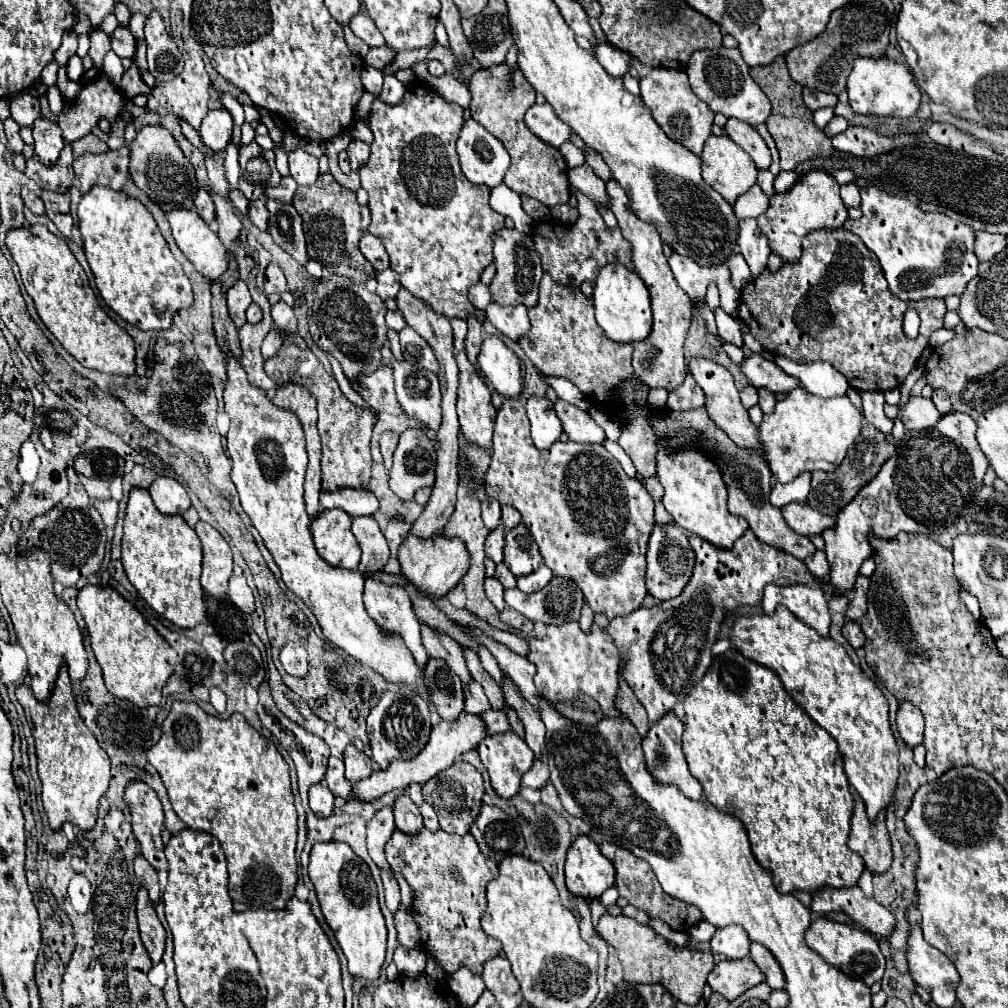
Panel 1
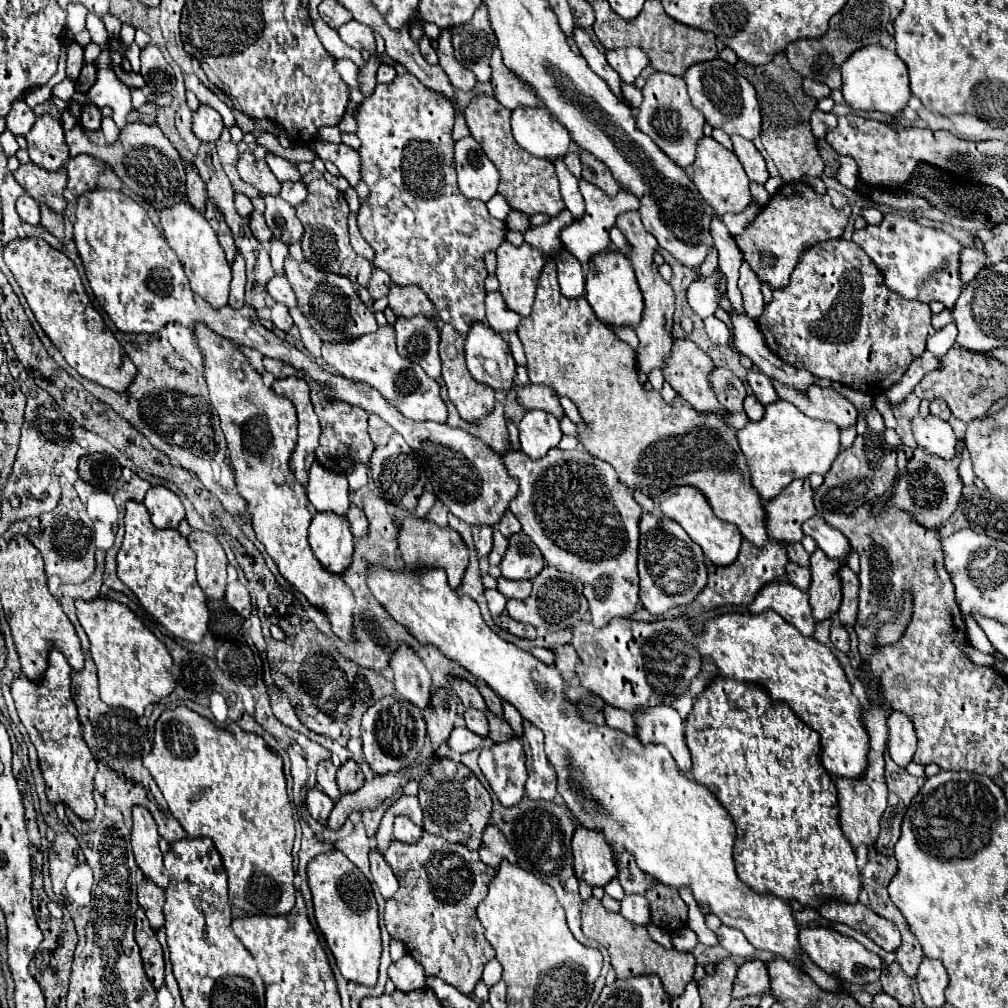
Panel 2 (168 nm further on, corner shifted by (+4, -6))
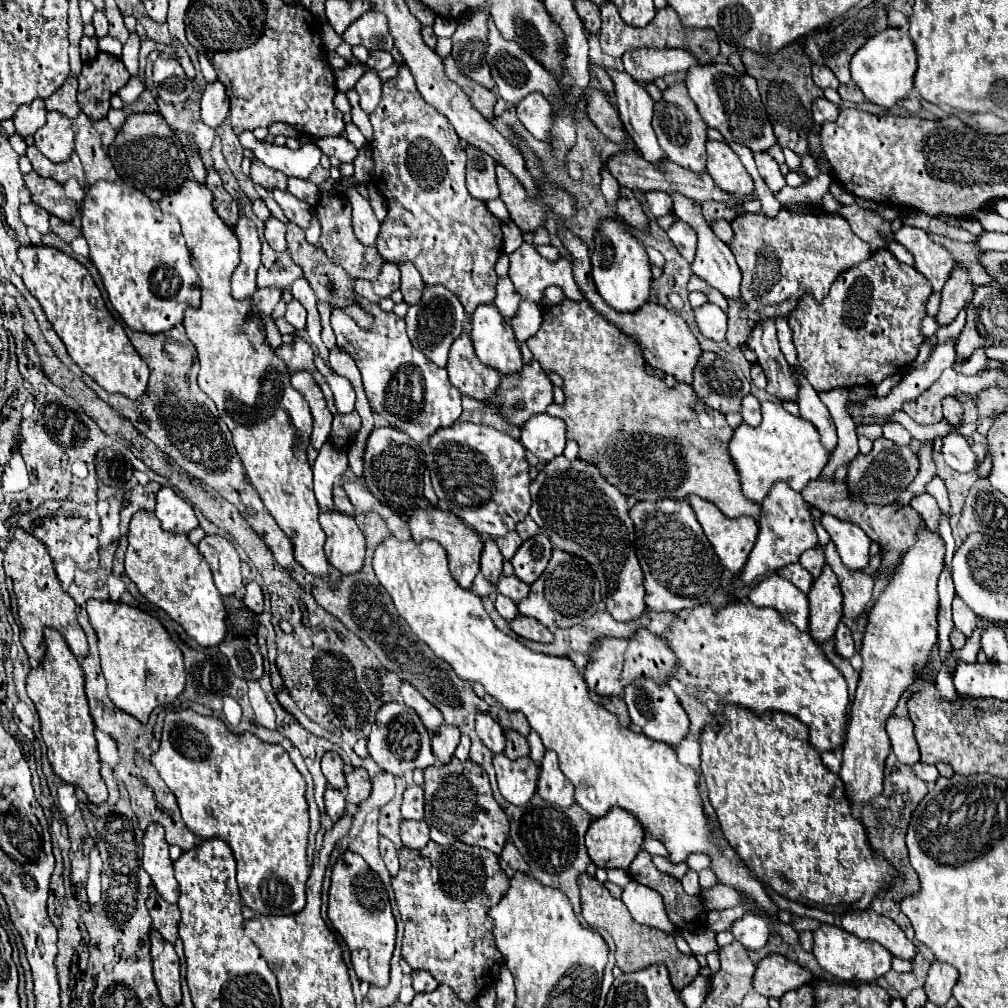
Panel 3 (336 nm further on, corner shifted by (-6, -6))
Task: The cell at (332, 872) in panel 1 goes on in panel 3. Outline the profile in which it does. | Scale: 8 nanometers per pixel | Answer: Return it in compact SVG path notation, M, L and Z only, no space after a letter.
M346 851L332 867L328 897L328 919L346 941L358 979L378 987L388 985L390 957L396 939L396 923L380 877L376 877L376 873L368 869L368 863L360 855Z

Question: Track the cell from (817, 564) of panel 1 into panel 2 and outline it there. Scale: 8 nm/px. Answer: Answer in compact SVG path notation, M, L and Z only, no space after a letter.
M788 563L786 567L786 575L788 575L788 581L790 585L806 591L808 585L810 585L810 571L806 567L800 567L796 563Z

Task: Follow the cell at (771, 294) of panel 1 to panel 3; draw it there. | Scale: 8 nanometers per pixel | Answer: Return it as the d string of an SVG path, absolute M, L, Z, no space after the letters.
M876 249L868 261L840 273L824 301L812 301L806 293L804 301L800 301L800 305L796 305L796 309L788 315L792 339L798 351L798 363L806 371L806 379L816 391L830 391L852 385L874 387L882 379L896 375L906 361L916 359L918 347L924 343L920 325L926 317L926 303L930 295L932 285L928 285L928 281L924 281L914 267L900 263L888 249Z

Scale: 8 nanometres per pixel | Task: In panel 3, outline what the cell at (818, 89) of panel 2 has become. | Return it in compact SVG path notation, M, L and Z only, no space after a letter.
M812 65L812 79L820 89L838 89L840 83L836 79L836 75L826 67L826 65Z

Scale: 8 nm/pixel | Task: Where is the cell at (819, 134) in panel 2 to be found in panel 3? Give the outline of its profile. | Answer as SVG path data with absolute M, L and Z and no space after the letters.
M816 99L814 103L812 103L812 117L814 117L814 121L818 123L818 125L822 125L822 123L826 123L826 121L836 121L836 117L838 117L838 113L840 113L840 107L838 105L834 105L834 103L830 103L828 99Z

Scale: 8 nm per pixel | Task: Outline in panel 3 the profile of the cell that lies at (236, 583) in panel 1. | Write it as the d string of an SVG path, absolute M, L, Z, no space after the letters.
M250 581L246 587L244 587L244 603L248 609L252 609L254 613L262 613L264 609L264 597L262 597L262 589L258 583Z

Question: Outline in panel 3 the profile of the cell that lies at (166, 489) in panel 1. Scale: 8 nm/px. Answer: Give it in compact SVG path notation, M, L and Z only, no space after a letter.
M162 487L156 495L156 517L162 523L164 531L170 533L188 533L198 527L192 505L178 497L170 487Z

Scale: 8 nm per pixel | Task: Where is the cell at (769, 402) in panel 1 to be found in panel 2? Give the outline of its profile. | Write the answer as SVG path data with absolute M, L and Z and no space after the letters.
M748 395L748 397L744 399L744 413L748 415L750 421L762 419L762 409L764 409L764 405L762 405L754 395Z

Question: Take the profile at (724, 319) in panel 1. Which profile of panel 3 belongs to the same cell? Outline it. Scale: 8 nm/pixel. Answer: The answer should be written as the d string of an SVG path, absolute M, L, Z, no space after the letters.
M704 303L702 307L694 309L696 323L700 327L700 333L712 341L726 341L726 329L728 329L728 317L726 313L714 305Z

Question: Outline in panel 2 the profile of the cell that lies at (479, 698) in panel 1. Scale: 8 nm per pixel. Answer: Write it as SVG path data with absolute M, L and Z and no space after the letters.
M466 709L464 721L466 721L466 727L468 727L472 733L482 735L482 737L488 735L488 721L486 721L486 715L484 715L484 713L478 713L478 709Z

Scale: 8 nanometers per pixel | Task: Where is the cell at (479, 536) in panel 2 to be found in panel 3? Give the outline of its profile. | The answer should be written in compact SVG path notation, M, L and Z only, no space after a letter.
M492 539L484 541L484 551L482 551L482 559L480 559L480 571L488 581L492 581L492 583L498 581L498 577L502 575L502 561L504 561L504 557L502 557L496 541L492 541Z

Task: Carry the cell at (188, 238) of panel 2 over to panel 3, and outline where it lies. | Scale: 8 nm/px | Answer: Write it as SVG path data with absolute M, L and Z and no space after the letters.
M184 181L170 197L160 201L166 215L174 215L182 225L182 235L192 253L192 267L200 279L200 309L184 313L184 329L200 359L198 385L214 399L220 419L232 431L232 441L244 471L258 491L262 503L288 535L296 561L314 577L328 579L330 563L324 555L324 531L318 523L318 501L312 489L312 467L306 459L312 415L306 399L290 385L290 371L268 347L262 329L246 323L252 299L236 301L230 291L230 277L238 265L238 239L212 209L212 193L206 185Z

